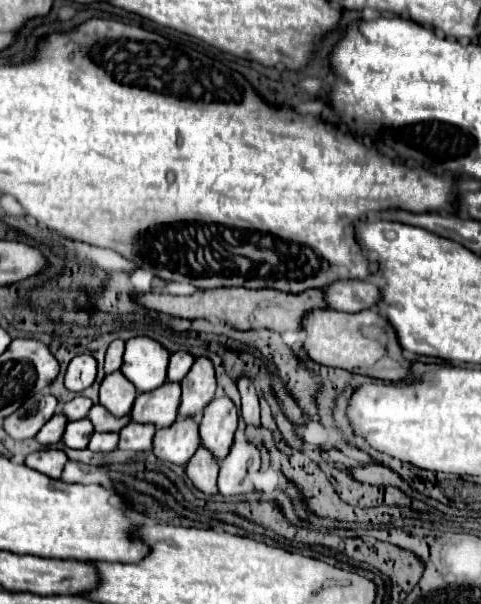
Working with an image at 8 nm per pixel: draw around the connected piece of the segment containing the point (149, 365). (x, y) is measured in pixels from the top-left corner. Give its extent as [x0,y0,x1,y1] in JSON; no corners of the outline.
[121,338,169,392]

